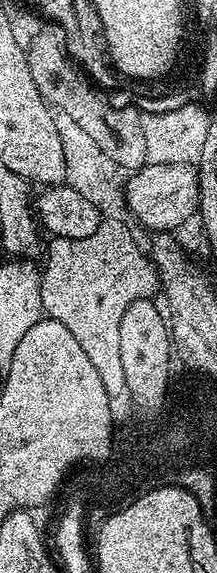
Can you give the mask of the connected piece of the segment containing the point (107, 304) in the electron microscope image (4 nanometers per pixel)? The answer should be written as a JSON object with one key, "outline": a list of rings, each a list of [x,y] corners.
{"outline":[[[50,105],[49,108],[50,116],[53,119],[53,124],[56,125],[57,134],[61,138],[61,146],[64,149],[65,153],[65,164],[66,164],[66,176],[65,180],[66,183],[71,186],[73,189],[77,190],[77,192],[80,192],[83,197],[86,198],[86,200],[89,200],[91,203],[95,204],[96,208],[101,213],[101,227],[97,232],[93,233],[93,236],[87,236],[85,239],[65,239],[65,238],[57,238],[52,237],[50,239],[48,246],[46,243],[45,246],[45,254],[47,250],[47,263],[43,266],[43,283],[39,286],[39,298],[41,301],[43,301],[43,310],[44,315],[48,319],[51,319],[52,316],[57,316],[57,322],[59,322],[59,316],[63,316],[62,320],[65,320],[65,324],[69,322],[67,320],[67,316],[79,316],[79,318],[91,318],[91,324],[93,324],[93,328],[69,328],[69,332],[77,332],[77,336],[81,336],[81,334],[101,334],[101,338],[103,338],[103,332],[105,332],[105,336],[107,336],[107,348],[103,346],[103,342],[99,340],[99,358],[105,358],[105,350],[107,350],[107,364],[111,364],[109,366],[109,372],[107,372],[107,376],[109,378],[105,378],[105,392],[107,393],[107,397],[112,400],[118,400],[119,397],[124,397],[124,395],[127,394],[127,381],[125,380],[125,369],[123,367],[123,364],[121,364],[121,343],[120,343],[120,327],[121,327],[121,318],[125,314],[125,310],[129,308],[131,304],[133,304],[134,301],[137,301],[139,298],[151,298],[152,295],[160,289],[159,285],[159,273],[156,272],[155,266],[153,263],[151,263],[150,257],[145,253],[145,250],[142,250],[141,247],[139,247],[139,242],[137,239],[134,238],[133,235],[130,234],[129,231],[126,230],[125,227],[127,227],[130,223],[132,224],[132,215],[131,211],[129,211],[129,207],[127,206],[127,200],[125,198],[125,183],[127,183],[128,175],[126,174],[126,171],[123,169],[123,166],[117,164],[116,161],[114,161],[109,155],[100,147],[99,144],[97,144],[97,140],[93,139],[93,136],[89,135],[89,132],[85,131],[85,128],[82,128],[81,124],[77,123],[77,120],[75,117],[72,116],[71,113],[66,112],[65,108],[61,108],[60,105]]]}

